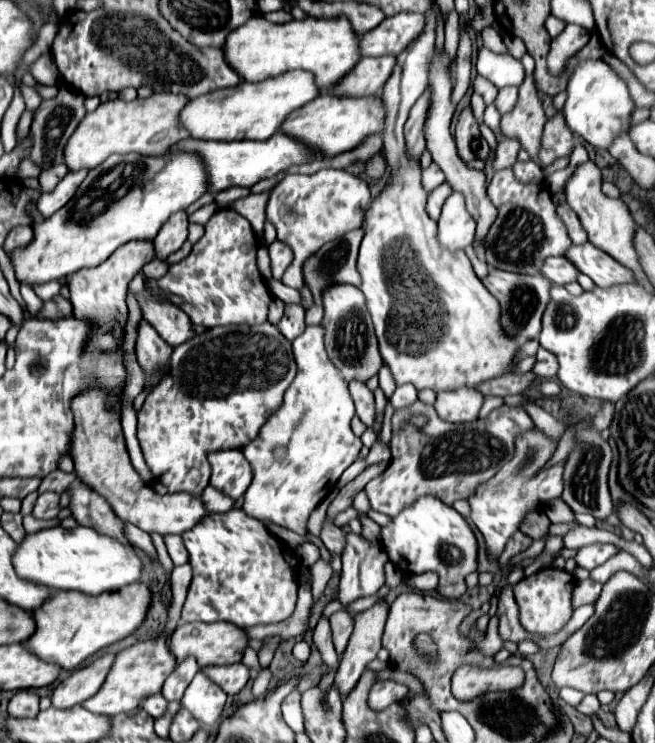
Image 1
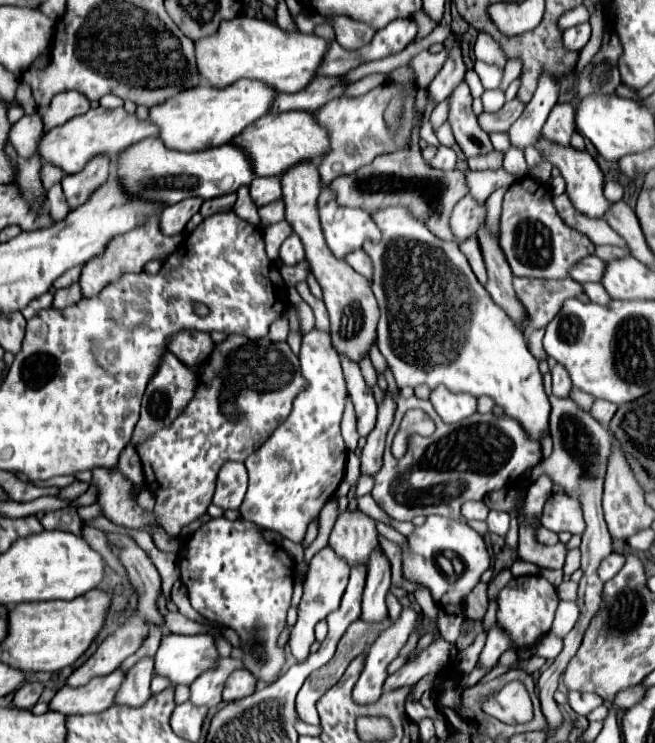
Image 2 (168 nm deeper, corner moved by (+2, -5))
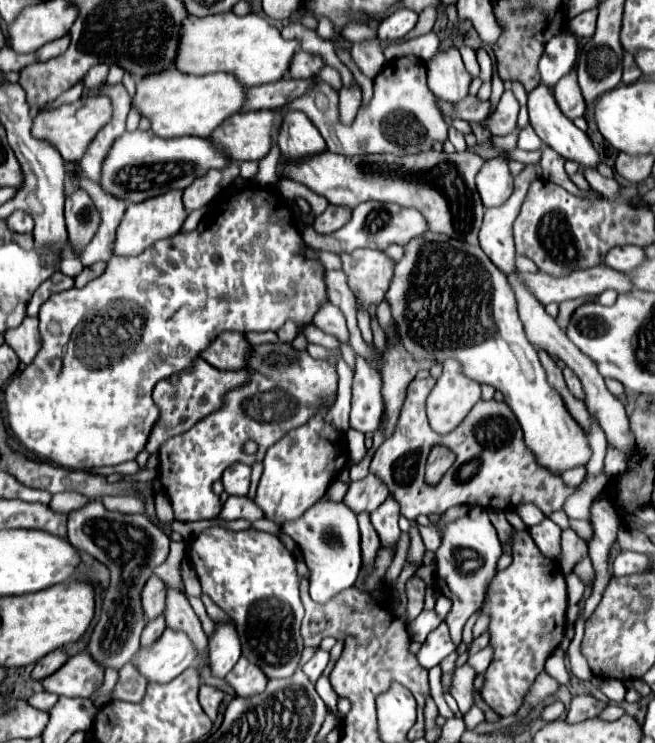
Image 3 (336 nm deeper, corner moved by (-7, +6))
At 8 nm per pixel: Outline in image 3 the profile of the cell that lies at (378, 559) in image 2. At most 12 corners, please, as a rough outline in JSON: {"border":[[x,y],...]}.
{"border":[[391,496],[371,512],[383,548],[401,538],[399,504]]}

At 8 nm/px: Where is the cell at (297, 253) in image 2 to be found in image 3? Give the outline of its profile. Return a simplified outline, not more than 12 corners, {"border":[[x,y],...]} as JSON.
{"border":[[329,206],[313,220],[317,234],[331,234],[351,216],[349,208]]}

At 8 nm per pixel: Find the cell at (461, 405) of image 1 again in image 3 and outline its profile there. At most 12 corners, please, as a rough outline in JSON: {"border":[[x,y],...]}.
{"border":[[455,360],[427,398],[429,424],[451,432],[479,400],[481,386]]}

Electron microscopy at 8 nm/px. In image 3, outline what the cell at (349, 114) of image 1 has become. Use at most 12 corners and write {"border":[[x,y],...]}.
{"border":[[239,112],[211,140],[237,162],[263,160],[283,112]]}

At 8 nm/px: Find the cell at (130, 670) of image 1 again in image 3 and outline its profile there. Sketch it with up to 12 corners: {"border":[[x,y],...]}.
{"border":[[71,656],[43,682],[57,696],[91,698],[105,668],[87,656]]}

